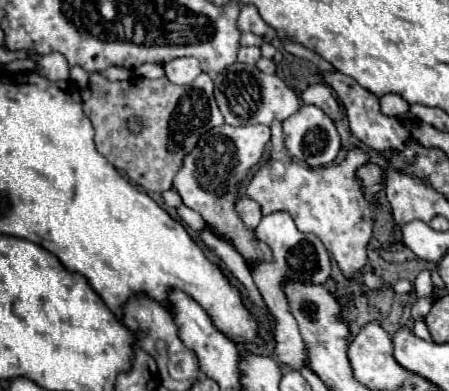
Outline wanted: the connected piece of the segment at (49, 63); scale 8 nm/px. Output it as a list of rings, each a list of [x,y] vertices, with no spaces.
[[[53,52],[41,57],[37,71],[51,81],[69,79],[69,63],[61,53]]]

